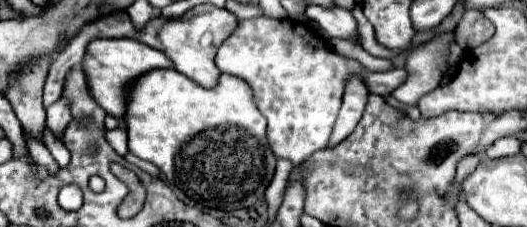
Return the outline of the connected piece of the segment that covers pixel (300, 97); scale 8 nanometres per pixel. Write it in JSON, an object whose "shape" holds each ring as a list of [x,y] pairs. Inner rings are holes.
{"shape":[[[264,16],[238,22],[236,31],[218,49],[216,65],[222,73],[230,73],[240,79],[246,79],[246,83],[254,91],[256,107],[268,119],[268,139],[270,139],[274,155],[290,159],[294,165],[300,165],[314,151],[324,149],[328,145],[334,121],[338,117],[340,103],[342,103],[344,87],[352,75],[358,75],[360,79],[364,79],[368,91],[376,95],[392,93],[406,79],[404,69],[392,69],[392,71],[382,71],[382,73],[366,71],[358,61],[332,51],[328,43],[324,41],[324,37],[310,25],[285,18],[273,19],[272,27],[271,20]]]}

